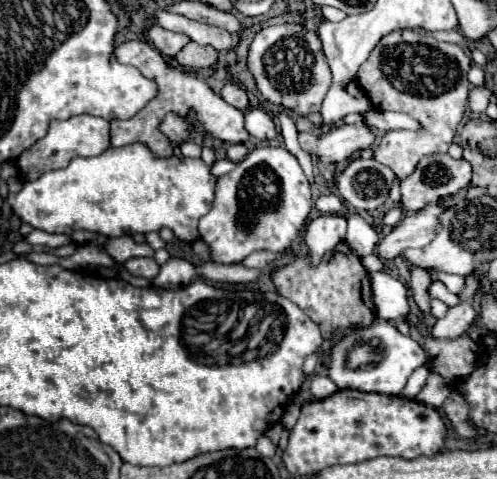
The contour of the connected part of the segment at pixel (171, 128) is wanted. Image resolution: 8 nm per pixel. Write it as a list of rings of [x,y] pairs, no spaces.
[[[167,114],[159,122],[159,130],[167,136],[171,146],[181,146],[183,142],[187,142],[193,136],[191,124],[187,122],[187,118],[183,118],[179,114]]]

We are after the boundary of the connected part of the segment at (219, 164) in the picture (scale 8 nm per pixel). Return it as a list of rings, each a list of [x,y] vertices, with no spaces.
[[[222,159],[216,161],[212,167],[211,172],[216,177],[219,177],[223,174],[229,173],[231,170],[233,170],[236,166],[236,163],[230,161],[229,159]]]

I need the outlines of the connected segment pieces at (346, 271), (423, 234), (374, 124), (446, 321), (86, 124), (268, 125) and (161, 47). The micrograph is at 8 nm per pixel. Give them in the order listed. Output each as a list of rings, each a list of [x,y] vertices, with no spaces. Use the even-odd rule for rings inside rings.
[[[301,242],[299,258],[283,268],[277,268],[273,272],[273,282],[281,296],[289,298],[313,322],[319,324],[325,338],[329,338],[335,332],[335,328],[369,326],[375,320],[375,306],[371,300],[371,284],[367,270],[363,268],[359,256],[353,254],[345,242],[335,246],[335,250],[327,252],[317,268],[309,266],[307,248]]]
[[[441,198],[437,204],[425,206],[413,216],[405,216],[383,240],[379,240],[375,254],[381,260],[395,260],[407,248],[423,248],[439,232],[439,214],[445,210]]]
[[[371,108],[371,110],[363,112],[363,118],[371,128],[377,128],[381,132],[389,132],[389,130],[397,130],[397,128],[407,128],[407,130],[419,128],[419,124],[411,116],[401,114],[401,112],[383,112],[383,110]]]
[[[471,274],[471,278],[467,278],[467,284],[463,288],[463,292],[459,294],[461,304],[453,306],[447,310],[447,314],[443,318],[437,320],[437,324],[431,330],[431,336],[437,340],[453,340],[457,336],[463,336],[471,322],[475,320],[475,310],[471,306],[471,294],[479,290],[479,276]]]
[[[81,114],[81,116],[73,116],[69,120],[63,120],[63,122],[59,122],[59,120],[51,122],[47,136],[41,138],[39,142],[35,142],[35,146],[31,146],[29,150],[25,150],[17,158],[17,166],[23,174],[23,178],[31,180],[31,178],[39,178],[39,174],[43,174],[47,170],[65,168],[77,156],[97,156],[107,148],[109,148],[109,122],[99,116]]]
[[[253,108],[253,110],[245,112],[245,126],[247,126],[247,132],[257,140],[275,140],[277,138],[277,126],[275,126],[273,118],[261,108]]]
[[[149,28],[147,40],[149,40],[163,56],[173,58],[173,56],[189,42],[189,36],[177,34],[177,32],[169,32],[169,30],[163,30],[163,28]]]

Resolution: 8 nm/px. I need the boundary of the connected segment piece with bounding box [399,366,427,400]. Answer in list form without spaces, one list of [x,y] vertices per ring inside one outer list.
[[[421,366],[421,368],[417,368],[417,370],[411,374],[407,386],[399,392],[399,396],[409,398],[409,400],[415,398],[415,396],[419,394],[419,390],[425,386],[425,380],[427,380],[427,366]]]

